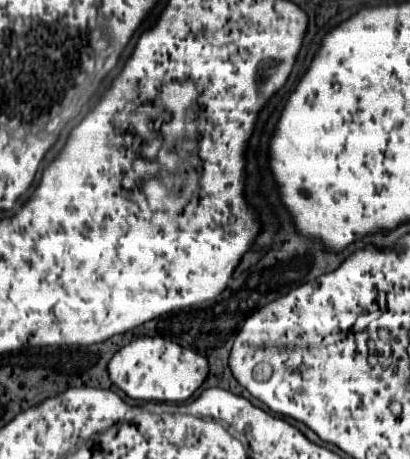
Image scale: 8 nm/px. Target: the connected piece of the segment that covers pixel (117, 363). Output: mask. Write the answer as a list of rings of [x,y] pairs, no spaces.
[[[139,337],[121,347],[109,361],[111,381],[125,391],[125,395],[143,401],[183,403],[203,385],[207,375],[209,363],[203,355],[161,337]]]

